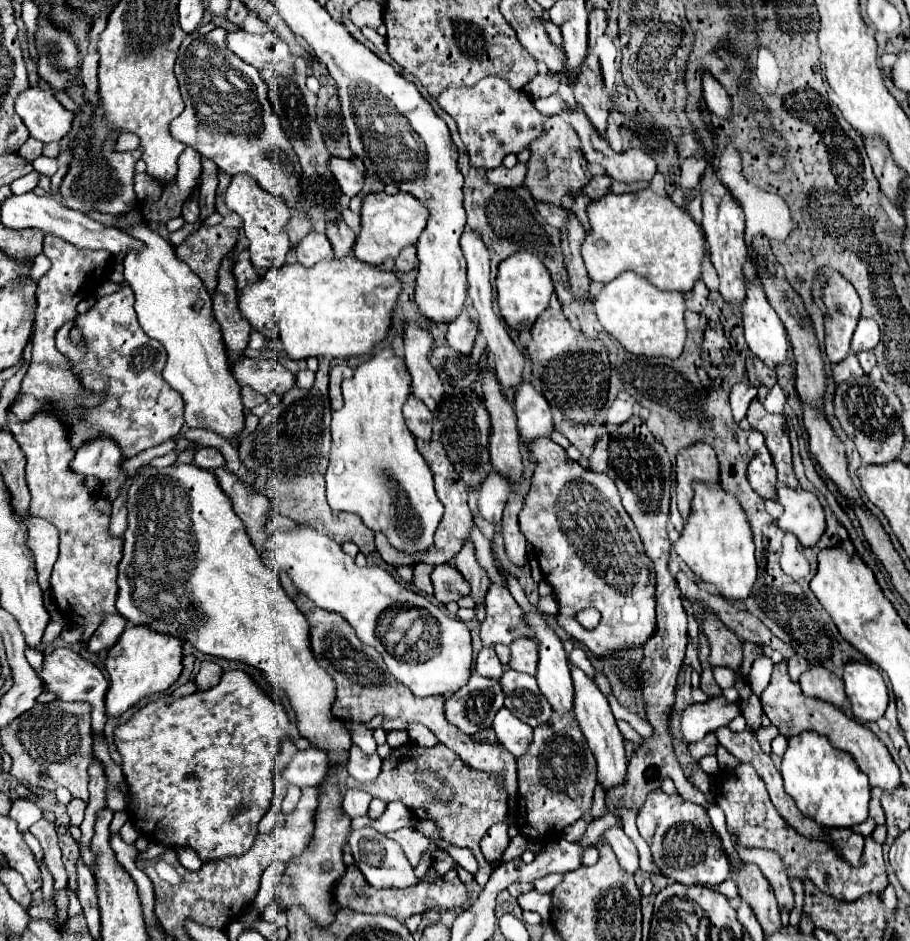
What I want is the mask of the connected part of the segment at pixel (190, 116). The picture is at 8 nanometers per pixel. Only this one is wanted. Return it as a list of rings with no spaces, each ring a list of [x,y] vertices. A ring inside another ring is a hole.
[[[186,36],[176,60],[176,78],[186,108],[172,122],[172,136],[186,146],[196,148],[204,158],[210,158],[218,170],[230,176],[238,172],[250,174],[260,188],[282,196],[290,208],[290,246],[298,246],[298,242],[312,230],[310,222],[306,222],[306,214],[302,214],[302,206],[298,206],[298,194],[302,194],[302,190],[298,190],[298,174],[302,168],[278,116],[272,112],[268,86],[258,70],[230,54],[224,42],[218,44],[218,40],[194,40],[192,36]],[[274,154],[280,156],[278,162],[272,158]]]

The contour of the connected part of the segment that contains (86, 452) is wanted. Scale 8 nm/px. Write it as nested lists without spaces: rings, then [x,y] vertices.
[[[98,438],[94,442],[88,442],[82,446],[82,450],[76,452],[74,460],[70,462],[70,470],[82,476],[94,476],[104,482],[102,492],[106,498],[114,500],[120,492],[120,486],[128,476],[122,474],[122,452],[112,440]]]

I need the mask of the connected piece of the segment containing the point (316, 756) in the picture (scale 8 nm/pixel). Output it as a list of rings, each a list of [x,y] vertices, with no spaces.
[[[308,748],[308,750],[298,750],[290,764],[280,772],[280,776],[288,784],[296,784],[300,788],[304,786],[318,786],[330,766],[330,758],[324,750]]]

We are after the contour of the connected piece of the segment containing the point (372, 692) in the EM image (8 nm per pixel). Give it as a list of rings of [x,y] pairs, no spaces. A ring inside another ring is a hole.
[[[300,594],[296,600],[296,606],[300,608],[300,612],[308,618],[310,626],[312,626],[312,652],[318,660],[318,664],[328,670],[328,674],[334,678],[336,686],[338,686],[338,696],[334,702],[334,716],[338,716],[340,720],[354,720],[354,722],[370,722],[376,714],[384,714],[384,730],[406,730],[408,722],[422,722],[424,726],[428,726],[434,736],[448,746],[450,750],[454,750],[468,766],[476,768],[476,770],[484,770],[484,772],[504,772],[506,776],[506,790],[508,790],[508,804],[510,804],[510,816],[514,816],[516,812],[516,802],[514,802],[514,794],[518,790],[516,786],[516,760],[510,752],[506,752],[502,746],[492,746],[492,744],[476,744],[472,742],[470,736],[466,736],[464,732],[460,732],[456,726],[448,724],[444,718],[444,698],[442,696],[428,696],[428,698],[418,698],[410,692],[410,688],[402,686],[402,682],[398,682],[394,676],[390,674],[380,674],[382,672],[382,656],[372,648],[366,646],[358,640],[358,636],[354,634],[354,628],[340,616],[334,612],[326,612],[322,608],[318,608],[308,596]]]

